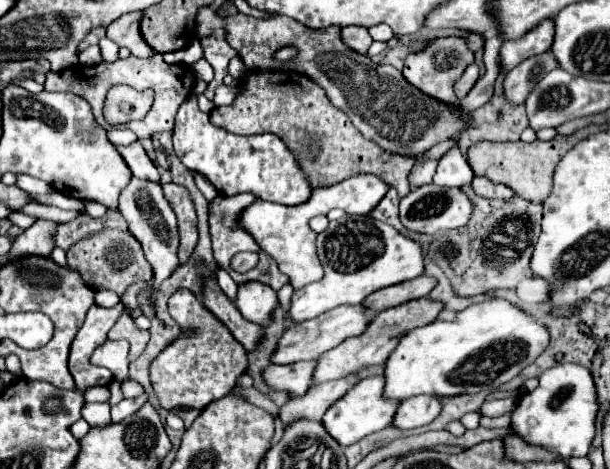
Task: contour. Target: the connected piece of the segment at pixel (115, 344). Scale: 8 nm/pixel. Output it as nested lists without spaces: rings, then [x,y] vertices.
[[[106,341],[102,343],[102,347],[94,349],[90,363],[110,369],[114,379],[122,383],[124,379],[128,379],[128,349],[130,347],[126,341]]]

